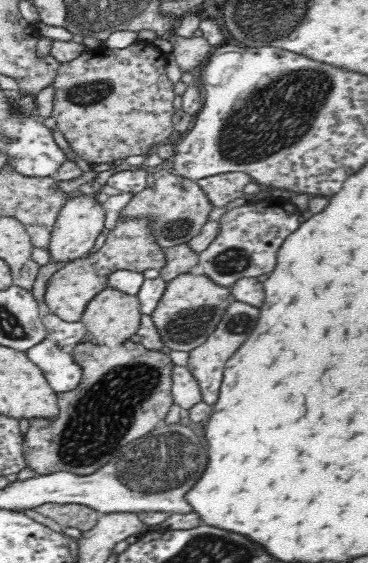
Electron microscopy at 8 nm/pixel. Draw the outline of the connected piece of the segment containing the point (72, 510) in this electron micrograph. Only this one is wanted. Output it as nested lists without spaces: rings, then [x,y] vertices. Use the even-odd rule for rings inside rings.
[[[48,502],[37,506],[35,511],[52,518],[63,528],[67,526],[68,528],[78,528],[82,532],[94,528],[100,518],[97,510],[83,504],[50,504]]]

